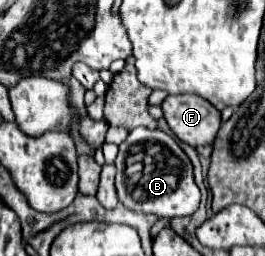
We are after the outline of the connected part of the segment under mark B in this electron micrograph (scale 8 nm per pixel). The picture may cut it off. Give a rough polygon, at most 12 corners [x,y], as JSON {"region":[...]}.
{"region":[[161,129],[119,145],[115,189],[133,211],[193,215],[193,165]]}

